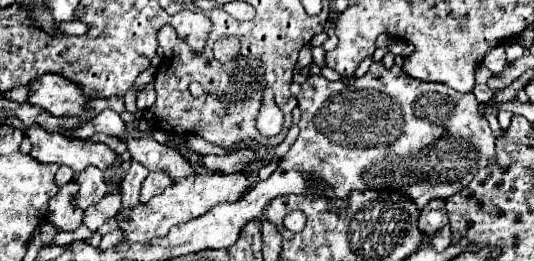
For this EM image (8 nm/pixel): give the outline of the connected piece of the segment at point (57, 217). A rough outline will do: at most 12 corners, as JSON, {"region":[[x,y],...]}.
{"region":[[67,183],[49,201],[57,231],[75,231],[83,209],[73,203],[77,185]]}

